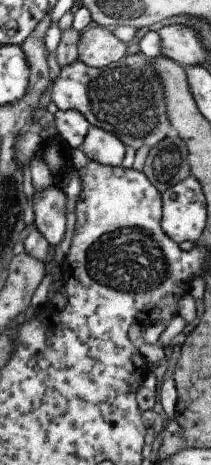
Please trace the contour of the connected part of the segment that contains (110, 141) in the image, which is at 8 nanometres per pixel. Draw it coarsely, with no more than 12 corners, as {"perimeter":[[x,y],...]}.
{"perimeter":[[91,126],[81,144],[90,160],[122,165],[126,149],[119,136]]}

